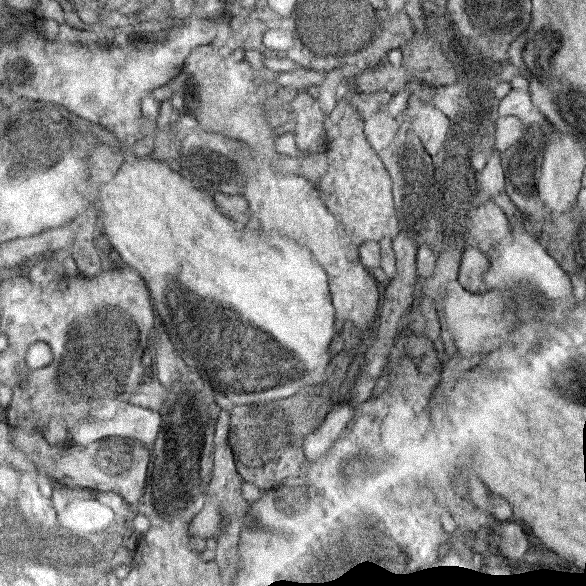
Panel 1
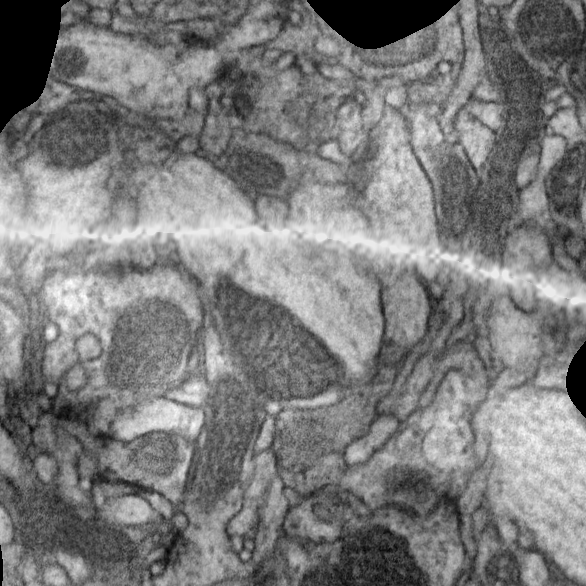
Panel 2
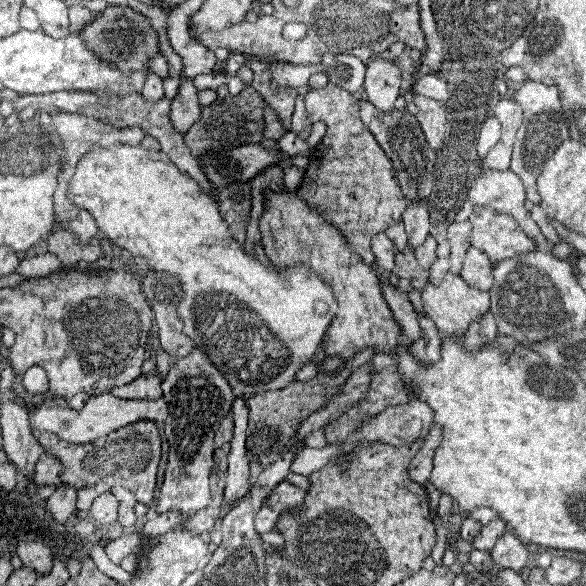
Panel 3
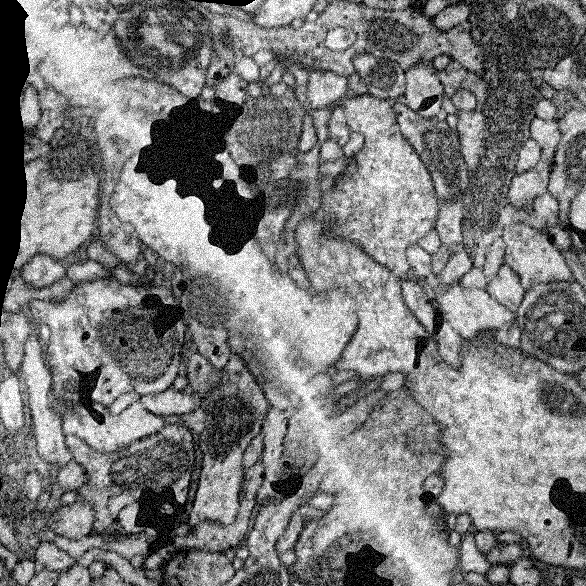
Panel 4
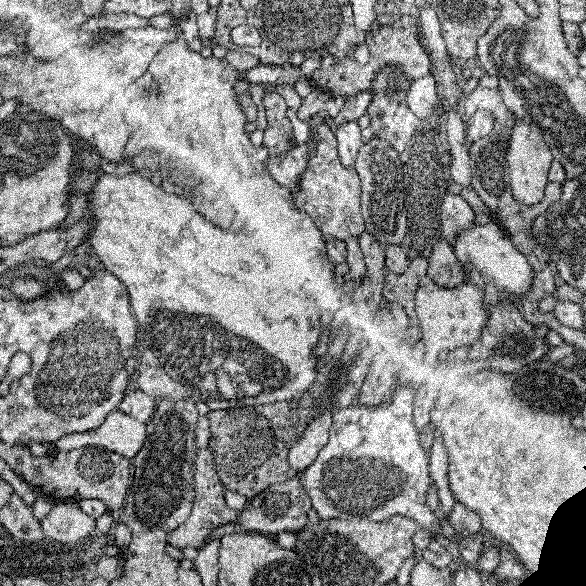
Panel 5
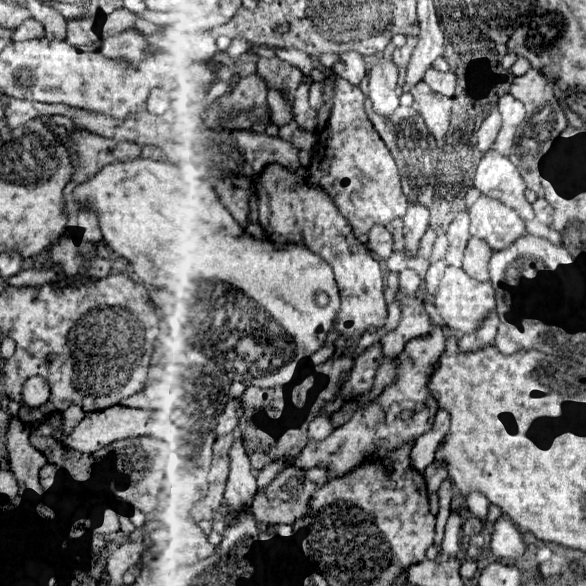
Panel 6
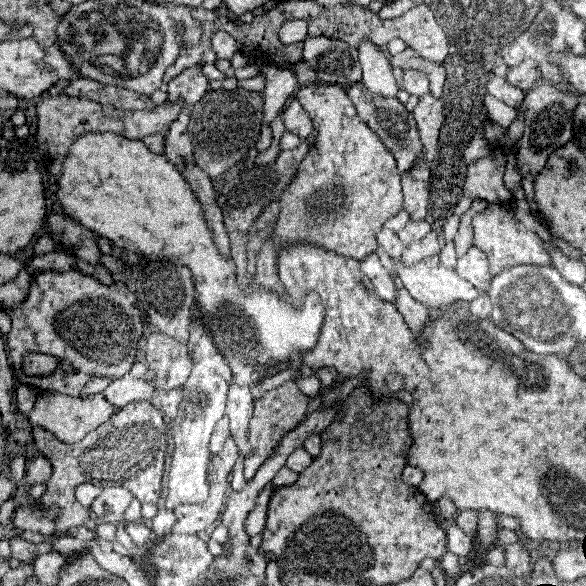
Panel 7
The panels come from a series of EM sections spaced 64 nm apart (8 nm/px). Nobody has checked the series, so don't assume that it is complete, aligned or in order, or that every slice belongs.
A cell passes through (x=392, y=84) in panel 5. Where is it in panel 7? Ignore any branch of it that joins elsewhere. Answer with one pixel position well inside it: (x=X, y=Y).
(x=429, y=115)

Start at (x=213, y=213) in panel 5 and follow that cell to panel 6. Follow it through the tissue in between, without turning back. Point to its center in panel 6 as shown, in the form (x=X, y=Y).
(x=234, y=192)

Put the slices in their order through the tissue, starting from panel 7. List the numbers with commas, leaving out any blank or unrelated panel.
7, 4, 3, 6, 2, 1, 5

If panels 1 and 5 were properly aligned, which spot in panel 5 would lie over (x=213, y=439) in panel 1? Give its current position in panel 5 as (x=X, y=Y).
(x=195, y=447)

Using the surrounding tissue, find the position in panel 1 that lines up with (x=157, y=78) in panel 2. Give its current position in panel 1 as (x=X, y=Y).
(x=107, y=83)

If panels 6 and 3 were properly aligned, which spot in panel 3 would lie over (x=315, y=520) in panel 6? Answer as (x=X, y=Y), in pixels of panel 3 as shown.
(x=315, y=529)

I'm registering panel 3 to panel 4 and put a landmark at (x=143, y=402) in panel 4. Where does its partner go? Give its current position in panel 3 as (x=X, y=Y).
(x=108, y=391)

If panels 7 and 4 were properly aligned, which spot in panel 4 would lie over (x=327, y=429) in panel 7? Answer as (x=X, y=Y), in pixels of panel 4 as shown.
(x=343, y=442)

